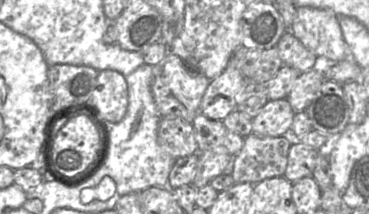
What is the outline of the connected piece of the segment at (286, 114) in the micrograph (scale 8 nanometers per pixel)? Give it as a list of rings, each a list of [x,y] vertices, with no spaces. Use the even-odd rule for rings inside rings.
[[[288,99],[268,100],[252,119],[253,133],[269,137],[288,135],[294,115]]]

